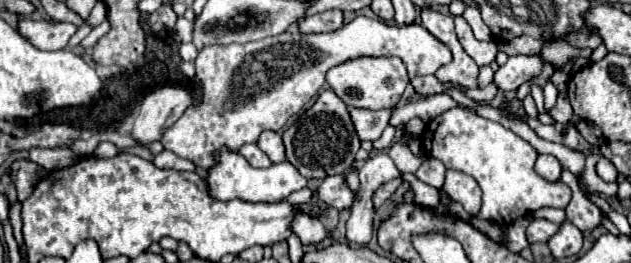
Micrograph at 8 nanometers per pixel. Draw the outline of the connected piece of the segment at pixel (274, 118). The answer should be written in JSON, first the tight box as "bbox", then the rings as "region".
{"bbox":[161,16,451,170],"region":[[[357,16],[333,32],[283,32],[247,44],[209,46],[203,48],[195,60],[196,76],[201,84],[205,84],[205,94],[199,104],[189,106],[183,116],[163,132],[161,144],[179,158],[191,160],[199,170],[207,170],[215,164],[213,152],[219,146],[237,152],[241,146],[257,142],[263,130],[279,132],[283,124],[319,92],[329,68],[361,56],[397,56],[407,66],[411,78],[435,74],[439,66],[449,64],[451,60],[449,48],[445,48],[445,44],[431,36],[421,24],[397,26],[367,16]]]}

